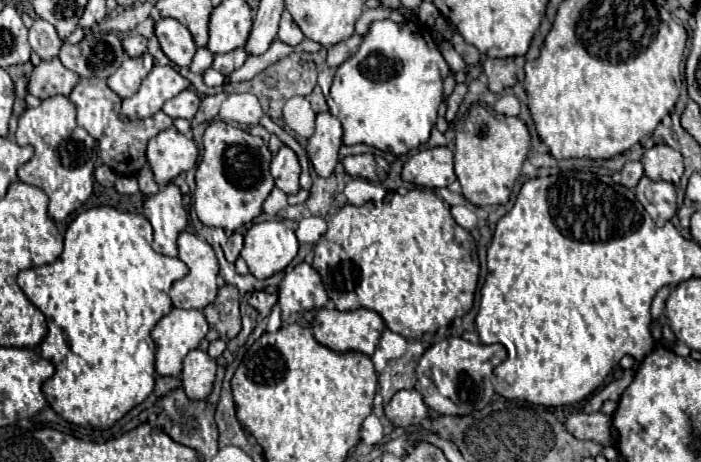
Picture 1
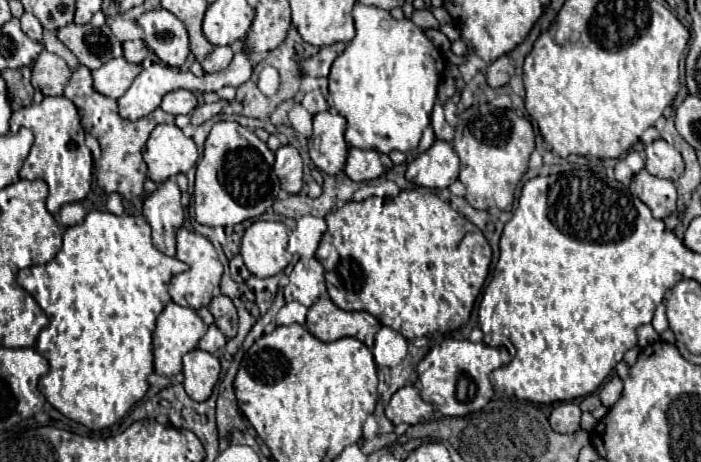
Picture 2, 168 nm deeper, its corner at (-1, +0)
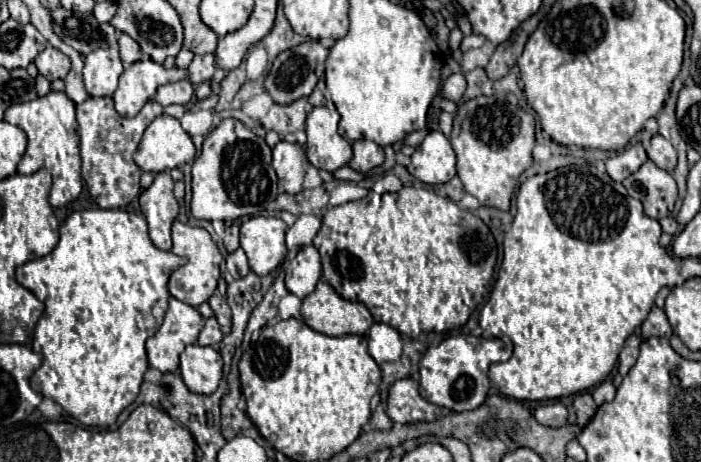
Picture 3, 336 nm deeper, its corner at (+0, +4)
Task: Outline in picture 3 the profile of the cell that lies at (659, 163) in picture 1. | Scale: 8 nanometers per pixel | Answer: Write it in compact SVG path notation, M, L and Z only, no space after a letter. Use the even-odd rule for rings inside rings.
M662 135L652 137L650 147L646 149L646 153L648 153L648 159L652 159L660 169L664 169L668 173L674 171L674 167L676 167L676 149Z

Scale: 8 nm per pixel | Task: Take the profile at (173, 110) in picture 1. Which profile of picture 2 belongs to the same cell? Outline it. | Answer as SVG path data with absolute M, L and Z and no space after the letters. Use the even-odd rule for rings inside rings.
M179 89L179 91L171 91L163 97L161 109L171 115L189 115L195 109L195 105L197 105L195 93L187 91L187 89Z

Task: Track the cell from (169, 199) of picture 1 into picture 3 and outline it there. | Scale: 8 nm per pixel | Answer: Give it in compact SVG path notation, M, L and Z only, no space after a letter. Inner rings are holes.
M164 171L154 177L154 183L140 193L140 211L148 221L152 243L168 251L172 247L170 227L178 215L178 201L174 199L174 181Z

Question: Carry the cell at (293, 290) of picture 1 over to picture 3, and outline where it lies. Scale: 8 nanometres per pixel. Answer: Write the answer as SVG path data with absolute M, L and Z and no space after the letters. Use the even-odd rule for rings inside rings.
M314 245L302 247L300 253L290 261L286 269L286 289L296 297L304 299L310 295L320 279L320 255Z

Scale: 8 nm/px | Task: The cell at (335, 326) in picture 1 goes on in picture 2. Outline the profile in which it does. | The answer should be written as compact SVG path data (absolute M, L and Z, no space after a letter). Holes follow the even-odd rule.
M317 299L307 313L307 329L319 341L337 341L343 337L353 337L373 345L375 333L381 323L367 311L343 311L331 299Z

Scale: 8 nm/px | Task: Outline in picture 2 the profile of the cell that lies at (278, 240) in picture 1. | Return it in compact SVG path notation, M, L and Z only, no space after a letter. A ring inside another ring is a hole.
M255 221L243 235L241 255L255 277L273 277L293 259L287 251L289 229L285 223Z

